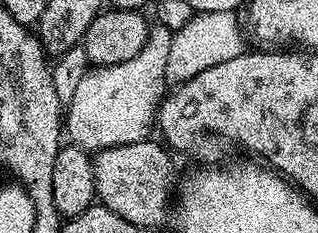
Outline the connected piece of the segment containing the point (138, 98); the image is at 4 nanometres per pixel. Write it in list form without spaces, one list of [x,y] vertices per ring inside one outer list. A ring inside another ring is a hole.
[[[151,27],[142,48],[128,62],[107,68],[91,67],[84,74],[76,94],[72,94],[72,102],[64,108],[64,132],[69,143],[97,154],[105,148],[151,139],[158,106],[168,92],[171,35],[168,28]]]

